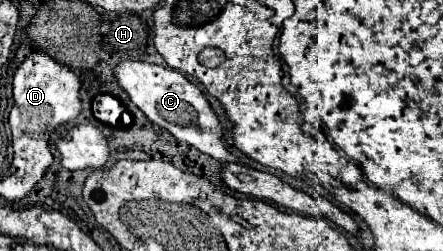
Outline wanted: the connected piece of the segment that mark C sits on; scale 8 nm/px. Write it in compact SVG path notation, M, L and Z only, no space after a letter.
M127 58L127 60L117 62L117 66L113 68L113 74L115 74L119 86L127 92L129 100L153 124L169 130L177 140L187 142L189 146L195 146L197 150L201 150L207 156L213 156L219 162L239 162L225 148L221 126L219 126L217 116L215 116L213 108L209 106L207 98L181 72L167 68L167 66L157 66L157 64L149 64L143 60Z

